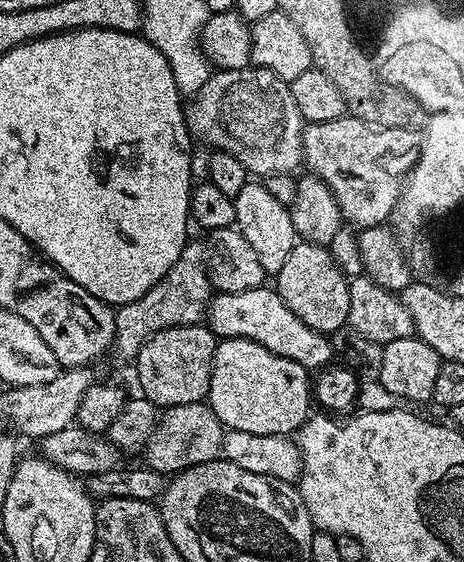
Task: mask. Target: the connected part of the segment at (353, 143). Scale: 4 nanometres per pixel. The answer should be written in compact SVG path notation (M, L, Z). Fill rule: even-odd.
M346 113L335 121L308 124L301 132L301 157L304 166L329 186L346 224L357 229L376 227L392 216L393 207L401 196L401 188L417 165L421 153L421 139L418 132L408 126L392 125L393 127L376 131L361 119L352 119L351 115Z

